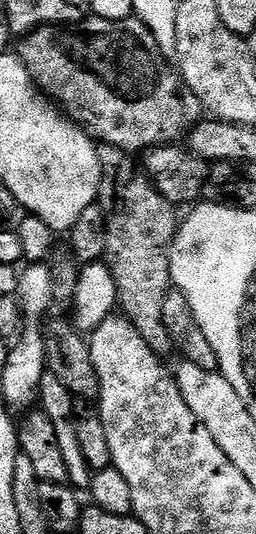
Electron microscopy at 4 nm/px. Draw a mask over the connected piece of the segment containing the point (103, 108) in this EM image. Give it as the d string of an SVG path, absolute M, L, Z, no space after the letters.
M86 16L84 19L76 22L72 27L63 25L38 25L36 29L30 29L28 33L20 38L21 49L19 56L21 61L27 67L27 71L33 76L33 83L48 95L72 120L76 121L90 137L98 142L114 145L126 151L144 150L150 145L156 145L162 141L165 143L172 142L181 133L181 129L188 130L197 124L203 117L203 106L200 99L193 94L185 85L184 79L180 72L172 64L167 63L167 58L161 53L161 48L155 43L155 35L147 31L147 27L142 21L138 21L136 16L131 16L126 21L104 21L102 17Z

